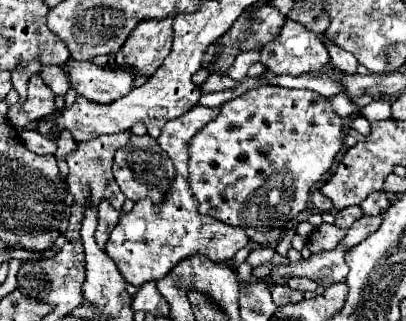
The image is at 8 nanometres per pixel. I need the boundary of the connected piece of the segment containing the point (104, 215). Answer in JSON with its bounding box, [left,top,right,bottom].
[96,198,120,248]

